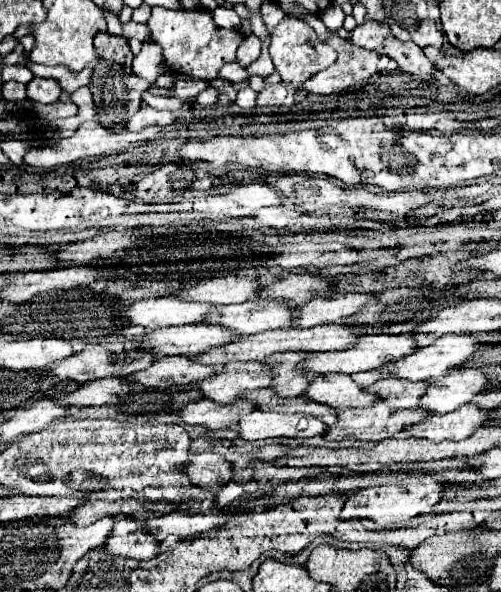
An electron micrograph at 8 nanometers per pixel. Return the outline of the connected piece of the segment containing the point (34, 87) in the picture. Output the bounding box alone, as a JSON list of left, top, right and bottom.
[26,77,62,103]

